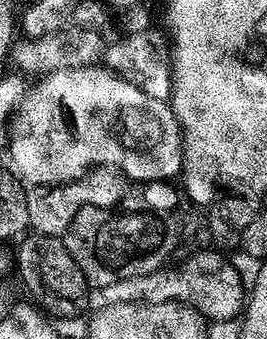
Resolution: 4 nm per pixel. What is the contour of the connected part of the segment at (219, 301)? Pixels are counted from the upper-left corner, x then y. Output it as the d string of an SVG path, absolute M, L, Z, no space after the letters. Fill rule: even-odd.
M215 249L198 250L191 255L193 258L189 262L182 263L177 270L161 268L149 274L130 276L114 284L101 286L98 290L101 298L99 301L104 304L183 302L212 322L235 319L246 305L246 289L229 259L224 254L222 256L216 253L220 252Z

